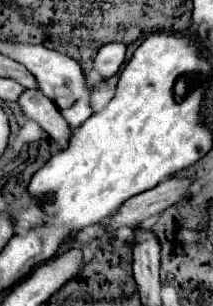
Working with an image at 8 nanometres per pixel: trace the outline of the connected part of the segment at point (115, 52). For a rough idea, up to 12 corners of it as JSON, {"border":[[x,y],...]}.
{"border":[[107,44],[97,52],[93,70],[101,80],[117,74],[125,44]]}

